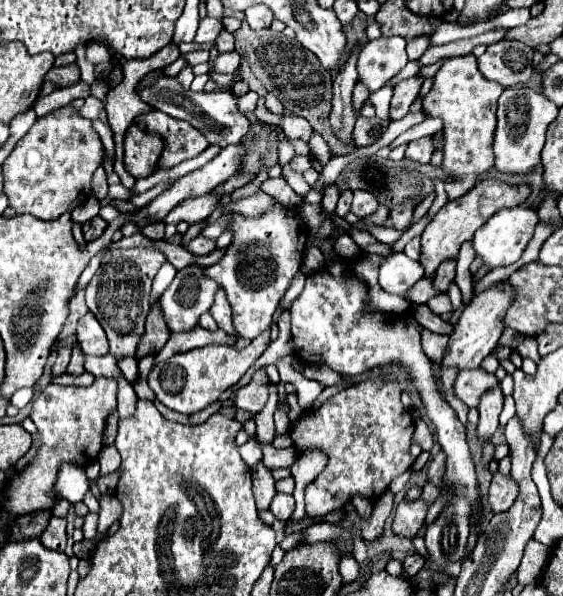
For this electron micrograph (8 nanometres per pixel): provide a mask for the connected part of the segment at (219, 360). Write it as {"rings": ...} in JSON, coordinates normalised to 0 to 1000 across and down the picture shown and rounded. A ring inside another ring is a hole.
{"rings":[[[478,554],[460,560],[439,584],[421,591],[416,581],[393,577],[371,577],[361,584],[346,584],[314,597],[304,597],[297,607],[272,614],[272,621],[261,631],[261,641],[275,664],[304,688],[325,691],[325,695],[346,695],[361,685],[368,685],[375,674],[382,674],[403,651],[425,641],[425,634],[439,624],[439,617],[471,591],[478,581]]]}

